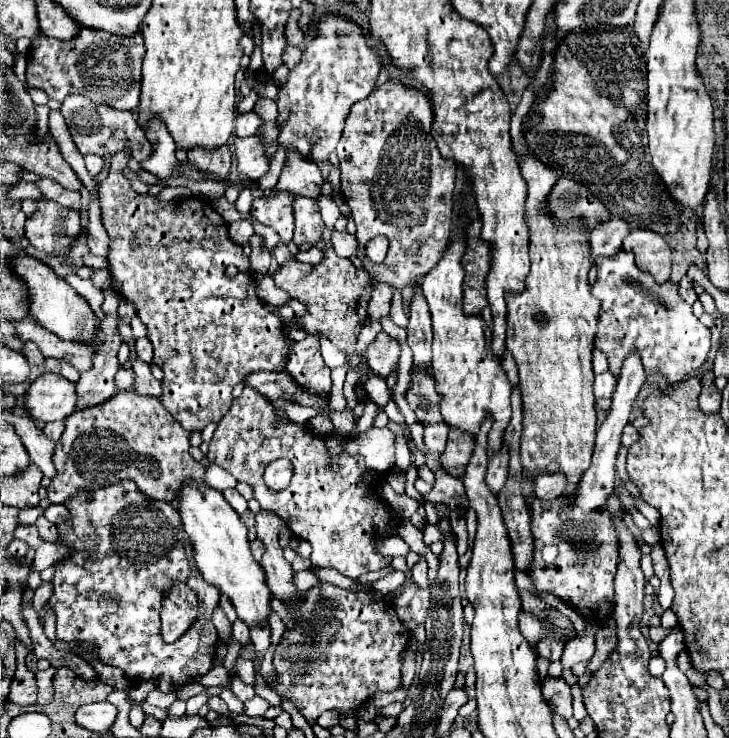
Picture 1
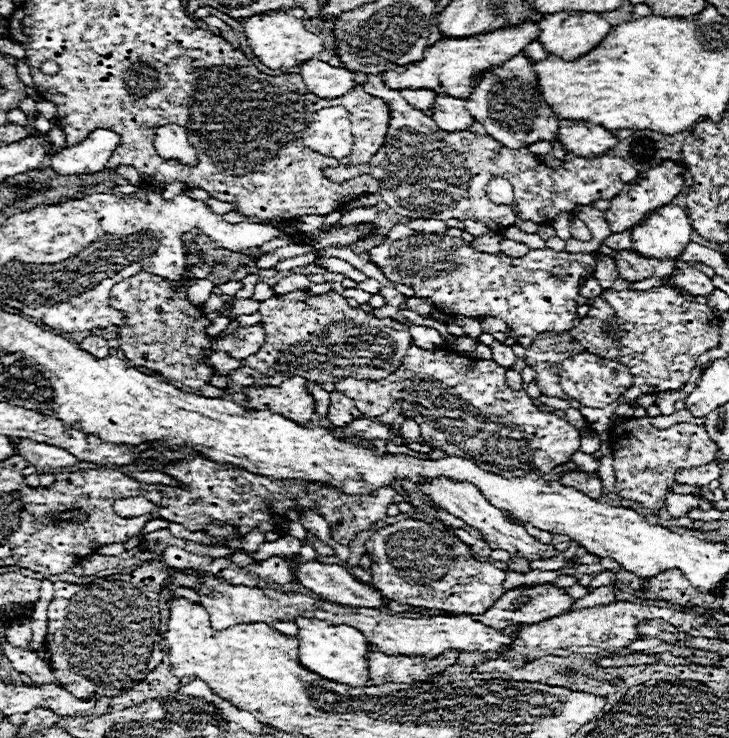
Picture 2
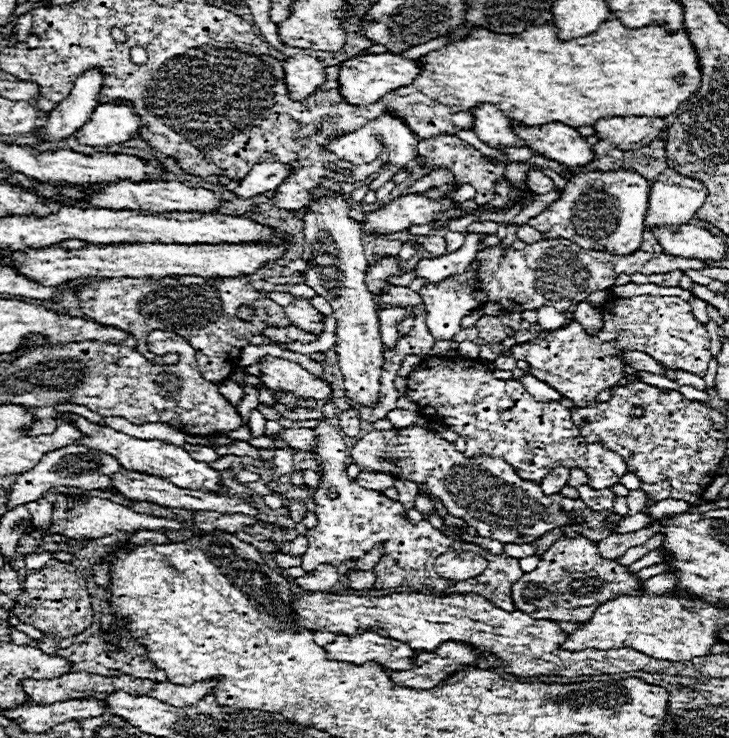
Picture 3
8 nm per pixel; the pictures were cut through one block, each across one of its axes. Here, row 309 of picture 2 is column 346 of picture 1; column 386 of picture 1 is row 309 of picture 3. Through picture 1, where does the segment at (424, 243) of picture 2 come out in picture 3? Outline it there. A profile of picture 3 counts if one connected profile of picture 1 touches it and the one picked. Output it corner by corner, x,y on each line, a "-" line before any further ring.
542,238
534,244
526,244
524,250
514,250
508,248
506,254
502,254
502,246
494,246
488,250
478,250
474,262
468,266
468,270
464,274
446,278
440,284
426,284
418,294
424,298
426,310
428,310
428,330
434,336
434,340
452,340
454,334
460,330
460,320
470,312
476,310
480,304
486,304
490,300
500,302
500,306
504,310
512,310
512,312
524,312
524,310
538,310
540,306
552,306
558,312
566,312
572,304
578,304
582,300
588,298
588,294
596,292
596,290
608,290
612,288
614,280
618,278
618,274
668,274
674,270
704,270
708,268
706,262
696,260
696,258
682,258
682,256
670,256
670,254
648,254
638,250
634,256
614,256
608,252
598,252
598,250
584,250
580,246
576,246
574,242
568,242
564,238
552,240
552,238

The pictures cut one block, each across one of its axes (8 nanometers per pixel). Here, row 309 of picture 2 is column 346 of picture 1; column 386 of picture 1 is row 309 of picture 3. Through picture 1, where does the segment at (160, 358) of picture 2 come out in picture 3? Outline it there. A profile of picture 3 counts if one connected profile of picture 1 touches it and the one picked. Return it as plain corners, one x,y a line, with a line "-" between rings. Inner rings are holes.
114,278
114,280
96,280
96,282
80,286
76,292
76,298
80,300
82,312
88,318
92,318
94,322
104,324
104,326
114,326
114,328
126,330
138,342
146,342
148,334
156,328
170,330
174,334
184,336
196,350
200,372
204,374
204,378
208,378
208,382
216,382
216,384
226,380
230,376
230,372
236,368
238,356
228,356
228,348
242,350
244,346
248,346
252,336
262,334
268,326
286,328
292,324
282,306
278,306
274,300
270,300
268,296
258,292
244,278
158,278
158,280
154,280
154,278
-
246,304
256,310
252,320
240,320
236,314
238,308
246,306

